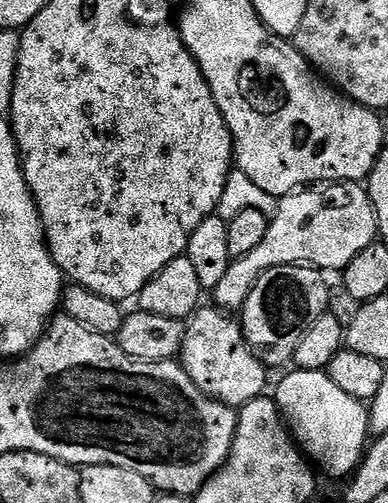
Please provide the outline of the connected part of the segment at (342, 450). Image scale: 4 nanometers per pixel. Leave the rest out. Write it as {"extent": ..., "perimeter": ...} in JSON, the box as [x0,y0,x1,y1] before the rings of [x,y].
{"extent":[274,370,370,478],"perimeter":[[[292,370],[289,376],[281,378],[274,399],[300,451],[321,473],[346,478],[356,470],[370,440],[368,408],[361,401],[350,398],[350,394],[338,390],[327,371]]]}

